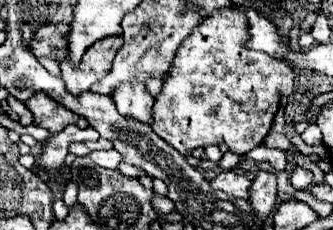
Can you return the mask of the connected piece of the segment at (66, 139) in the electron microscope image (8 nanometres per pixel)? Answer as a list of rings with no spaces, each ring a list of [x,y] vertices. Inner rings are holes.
[[[68,126],[58,134],[52,134],[46,144],[42,146],[42,154],[36,158],[36,164],[40,166],[40,174],[46,180],[56,180],[58,176],[62,176],[62,168],[64,158],[66,158],[66,148],[72,142],[86,142],[86,140],[98,140],[100,134],[94,128],[76,128],[76,126]]]

